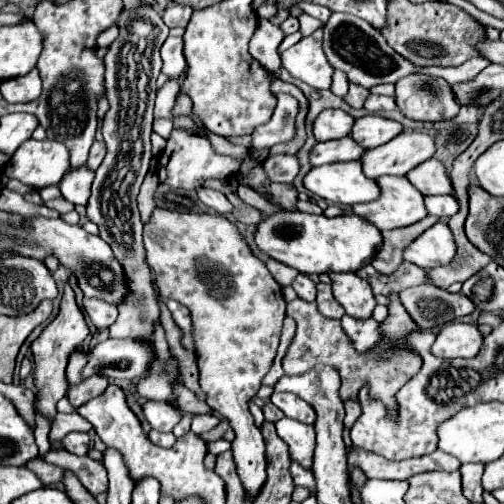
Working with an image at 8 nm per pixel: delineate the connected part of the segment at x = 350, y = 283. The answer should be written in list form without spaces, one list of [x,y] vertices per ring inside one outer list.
[[[329,273],[333,279],[333,295],[343,305],[345,313],[355,319],[371,319],[377,305],[371,285],[355,273]]]

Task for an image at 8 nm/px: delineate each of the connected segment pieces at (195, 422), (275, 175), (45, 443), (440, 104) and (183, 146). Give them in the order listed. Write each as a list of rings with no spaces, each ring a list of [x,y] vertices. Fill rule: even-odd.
[[[191,413],[191,431],[197,433],[197,435],[203,433],[203,431],[209,431],[217,423],[219,423],[219,419],[215,415],[195,415],[195,413]]]
[[[271,155],[262,164],[272,182],[291,183],[299,173],[299,161],[295,155]]]
[[[35,413],[35,417],[37,417],[35,441],[37,441],[37,447],[39,447],[39,455],[47,455],[49,449],[51,449],[51,445],[49,445],[49,423],[47,423],[47,419],[39,417],[37,413]]]
[[[409,75],[395,83],[397,107],[415,121],[449,121],[459,113],[447,81],[427,75]]]
[[[173,129],[171,137],[167,141],[167,147],[159,157],[157,175],[159,175],[159,181],[169,185],[169,187],[195,189],[195,187],[201,185],[203,179],[231,177],[231,175],[237,173],[237,169],[239,169],[239,161],[233,159],[233,157],[227,157],[227,155],[213,153],[213,147],[205,137],[199,137],[191,131],[183,131],[183,129]]]

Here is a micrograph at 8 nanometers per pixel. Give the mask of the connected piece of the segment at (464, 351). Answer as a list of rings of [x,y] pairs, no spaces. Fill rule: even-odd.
[[[453,321],[453,323],[447,323],[437,333],[431,353],[443,359],[475,357],[481,349],[481,343],[483,343],[483,335],[479,333],[477,325]]]

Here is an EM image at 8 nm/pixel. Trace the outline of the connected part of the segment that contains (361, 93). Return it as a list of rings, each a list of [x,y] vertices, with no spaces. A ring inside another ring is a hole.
[[[349,85],[349,93],[345,95],[345,101],[353,107],[353,109],[363,109],[363,103],[367,101],[367,97],[371,95],[369,89],[365,87],[359,87],[359,85]]]

